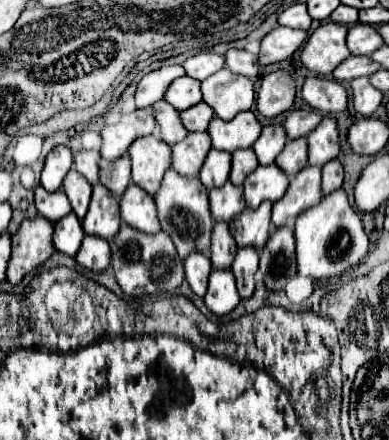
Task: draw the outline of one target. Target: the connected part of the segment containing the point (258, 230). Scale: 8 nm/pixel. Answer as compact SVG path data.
M262 202L260 208L246 208L238 216L238 224L242 224L242 234L234 232L238 248L254 246L260 252L266 246L266 240L270 236L270 210L272 202Z

